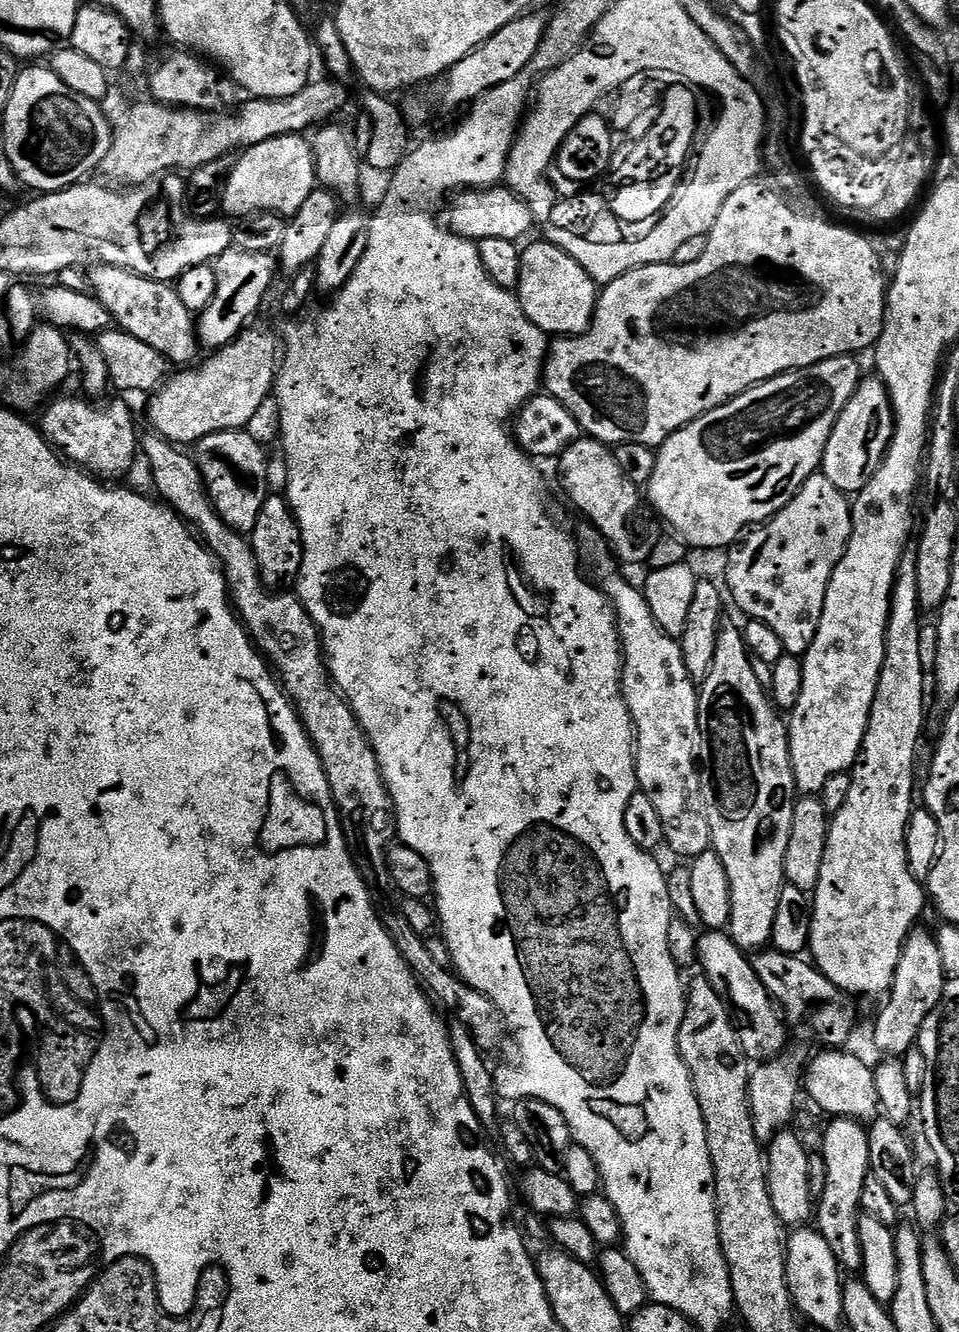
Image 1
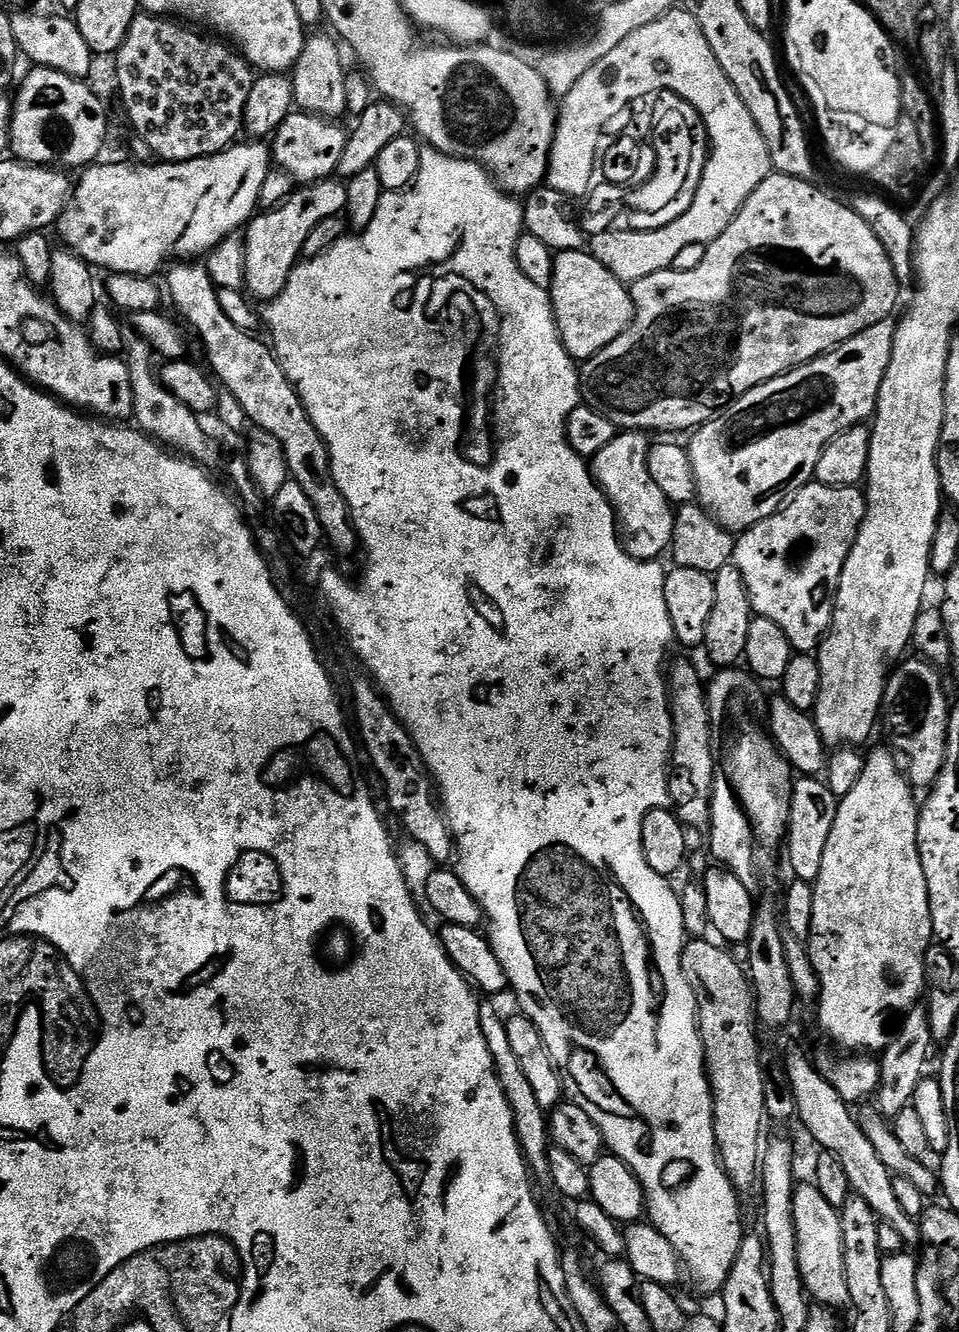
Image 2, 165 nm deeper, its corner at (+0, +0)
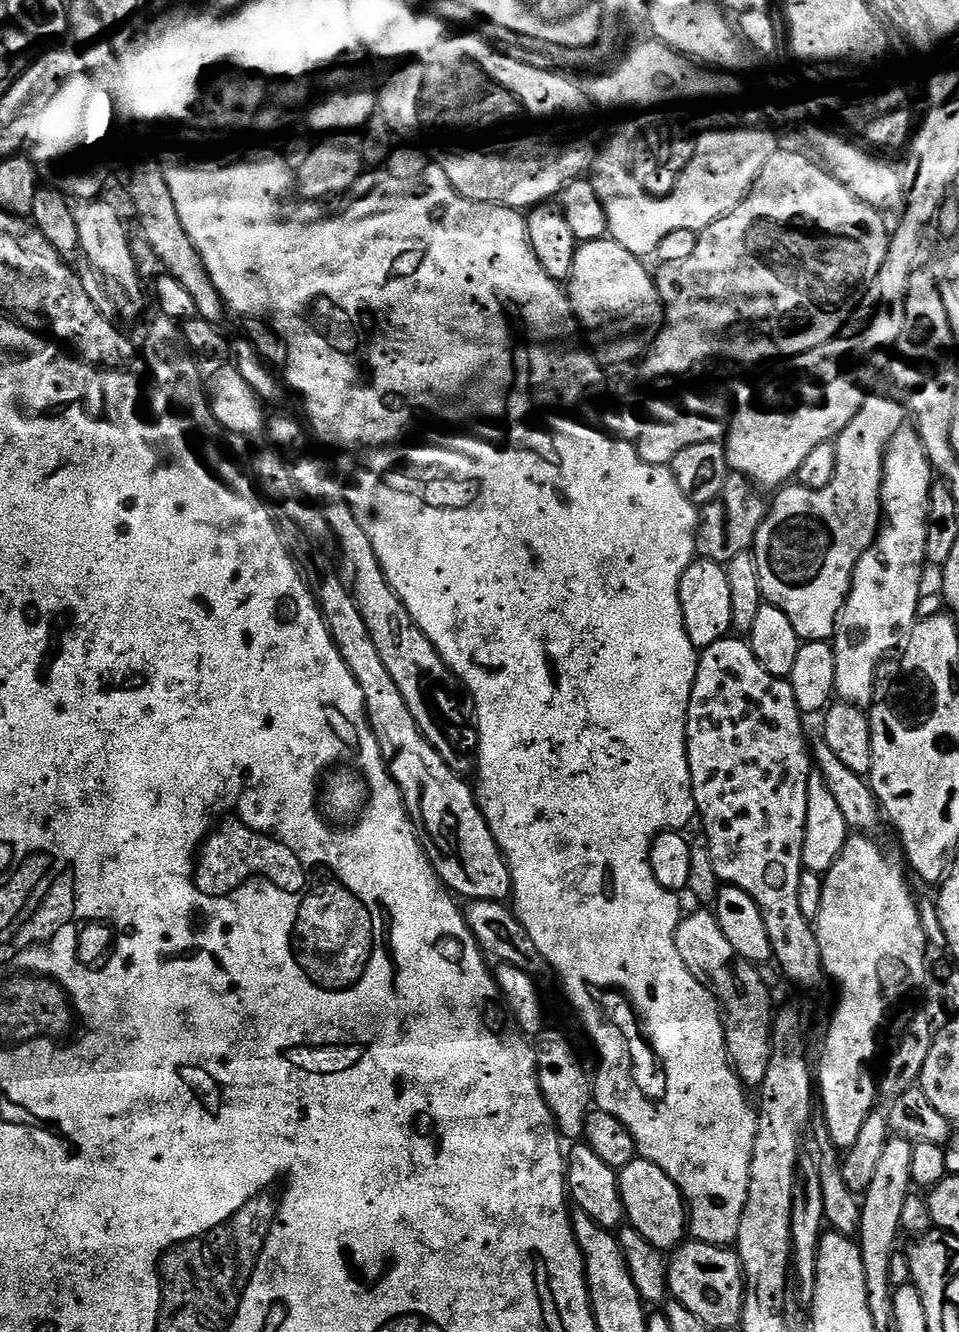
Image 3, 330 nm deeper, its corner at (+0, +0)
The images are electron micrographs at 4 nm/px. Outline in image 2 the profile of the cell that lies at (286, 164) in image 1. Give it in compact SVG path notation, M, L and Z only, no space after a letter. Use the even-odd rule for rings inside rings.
M293 111L292 115L286 118L286 122L282 122L270 144L275 167L289 172L300 186L329 179L336 172L338 162L342 162L342 150L346 150L348 141L348 132L340 129L340 126L323 116L310 116L306 112Z

